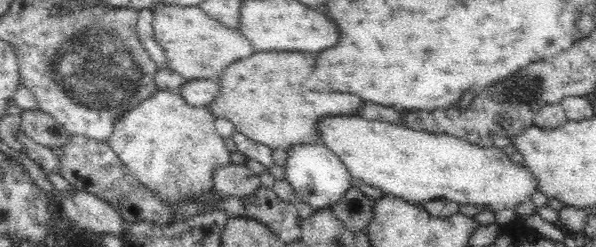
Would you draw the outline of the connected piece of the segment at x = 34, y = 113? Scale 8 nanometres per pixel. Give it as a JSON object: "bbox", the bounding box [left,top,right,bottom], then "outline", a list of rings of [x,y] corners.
{"bbox":[20,110,71,148],"outline":[[[21,110],[20,126],[28,137],[47,148],[63,146],[71,134],[54,118],[40,110]]]}

